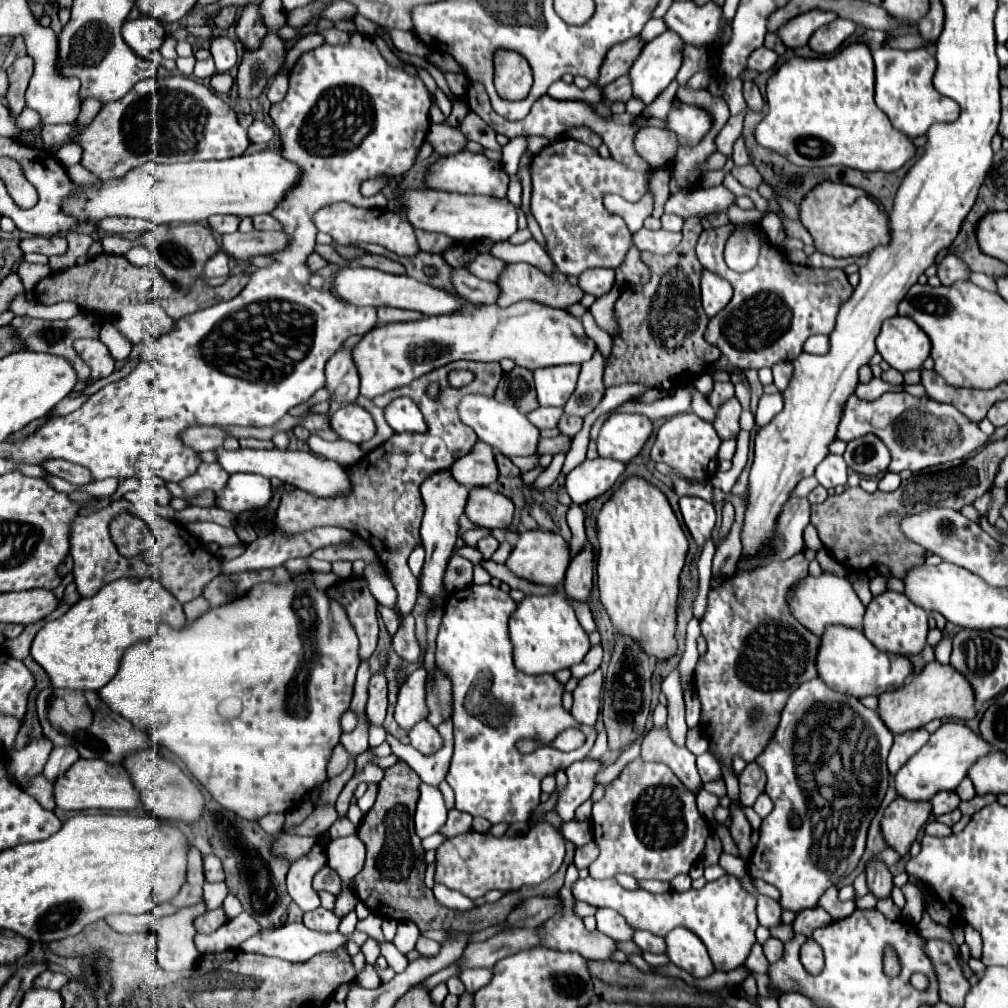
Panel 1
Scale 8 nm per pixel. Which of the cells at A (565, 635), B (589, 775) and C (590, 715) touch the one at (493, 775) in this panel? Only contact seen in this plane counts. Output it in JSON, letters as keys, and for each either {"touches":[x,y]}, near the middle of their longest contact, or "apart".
{"A":{"touches":[513,650]},"B":{"touches":[575,761]},"C":{"touches":[578,721]}}

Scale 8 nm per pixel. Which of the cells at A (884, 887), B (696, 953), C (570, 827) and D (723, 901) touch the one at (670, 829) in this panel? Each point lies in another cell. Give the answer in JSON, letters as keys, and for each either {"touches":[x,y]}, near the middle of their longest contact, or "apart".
{"A":"apart","B":"apart","C":{"touches":[592,830]},"D":{"touches":[601,878]}}

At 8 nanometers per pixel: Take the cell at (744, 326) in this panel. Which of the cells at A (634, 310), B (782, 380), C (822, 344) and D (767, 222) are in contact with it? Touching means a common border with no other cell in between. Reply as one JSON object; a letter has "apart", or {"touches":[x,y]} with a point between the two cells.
{"A":{"touches":[711,343]},"B":{"touches":[781,361]},"C":{"touches":[810,336]},"D":{"touches":[773,245]}}

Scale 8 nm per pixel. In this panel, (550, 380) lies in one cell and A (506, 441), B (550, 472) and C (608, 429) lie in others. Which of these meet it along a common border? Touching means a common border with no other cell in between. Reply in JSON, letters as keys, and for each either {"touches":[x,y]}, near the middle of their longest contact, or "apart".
{"A":"apart","B":"apart","C":"apart"}

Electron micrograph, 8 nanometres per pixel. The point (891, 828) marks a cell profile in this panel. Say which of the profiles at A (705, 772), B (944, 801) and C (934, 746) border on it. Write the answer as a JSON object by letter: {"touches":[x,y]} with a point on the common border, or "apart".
{"A":"apart","B":{"touches":[931,807]},"C":{"touches":[912,801]}}

